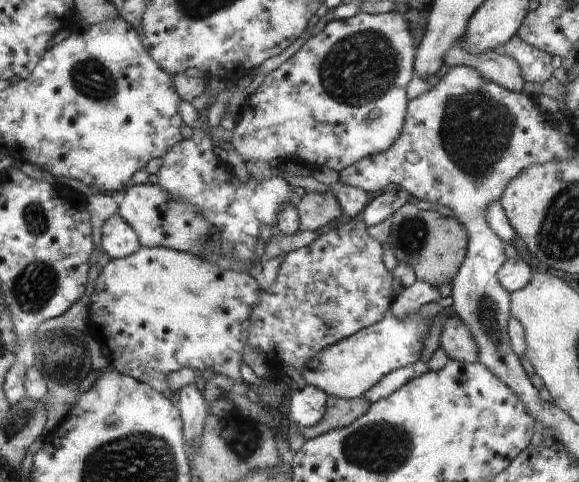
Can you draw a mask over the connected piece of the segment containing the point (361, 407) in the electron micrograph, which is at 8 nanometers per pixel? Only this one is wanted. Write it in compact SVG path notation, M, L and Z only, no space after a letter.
M331 396L330 400L327 401L326 408L322 420L312 426L299 428L299 432L306 441L318 438L330 430L351 425L357 418L368 412L371 404L366 400L366 396L350 400Z

